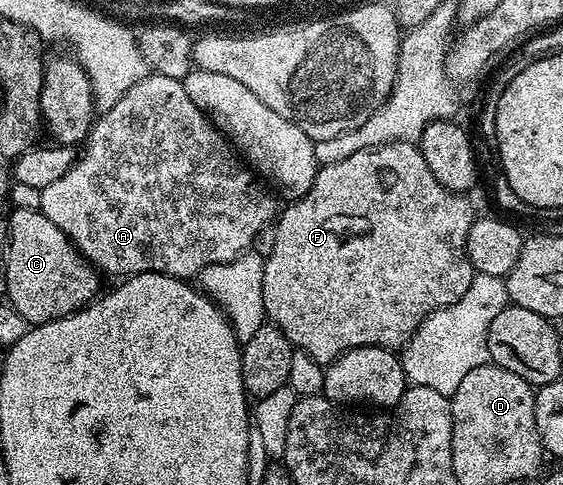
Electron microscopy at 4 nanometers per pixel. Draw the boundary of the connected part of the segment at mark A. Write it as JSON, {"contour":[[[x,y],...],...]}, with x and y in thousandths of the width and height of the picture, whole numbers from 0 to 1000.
{"contour":[[[268,148],[256,163],[242,169],[199,223],[187,227],[169,247],[160,262],[160,278],[149,293],[149,305],[137,318],[131,342],[114,353],[114,363],[99,369],[99,377],[85,377],[85,386],[73,390],[71,429],[92,460],[99,460],[99,468],[107,468],[107,476],[114,476],[114,485],[121,485],[121,493],[139,511],[140,522],[183,565],[197,563],[202,575],[222,575],[240,563],[290,563],[325,575],[345,575],[369,551],[405,542],[430,528],[449,507],[460,476],[488,454],[490,429],[487,431],[485,402],[488,404],[439,346],[401,276],[382,262],[366,233],[355,229],[348,212],[341,212],[341,204],[334,204],[334,188],[327,188],[321,167],[306,163],[298,155]]]}

